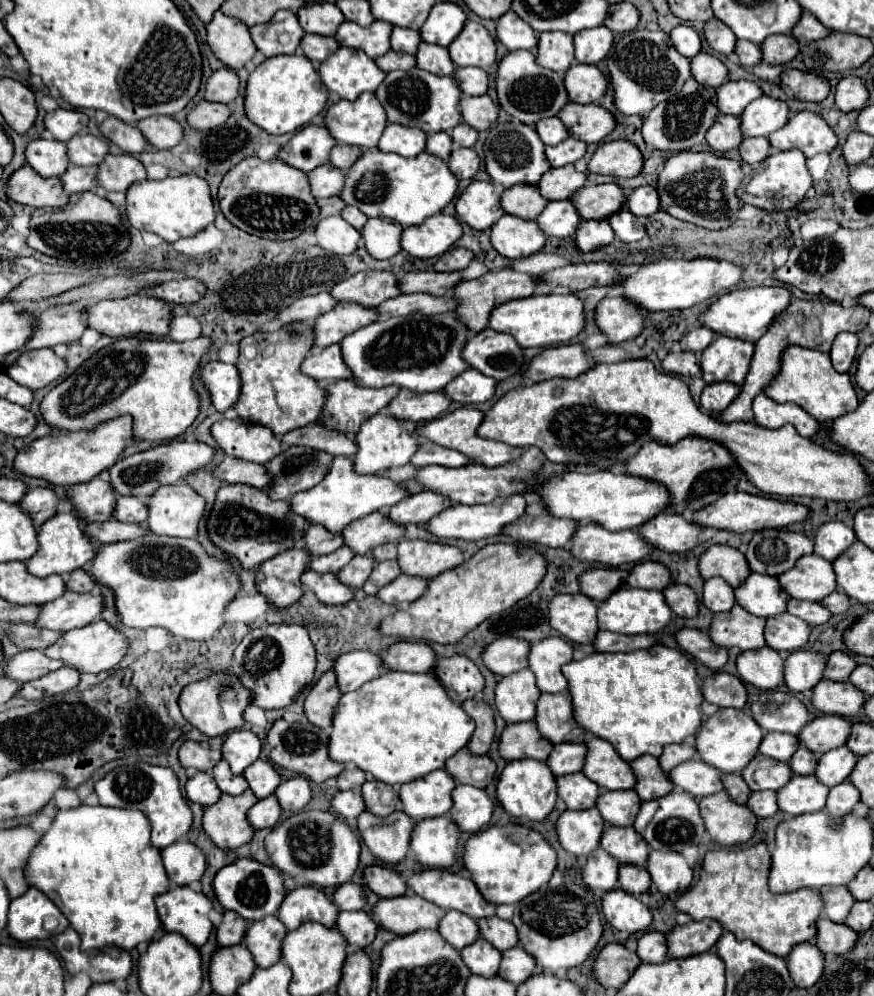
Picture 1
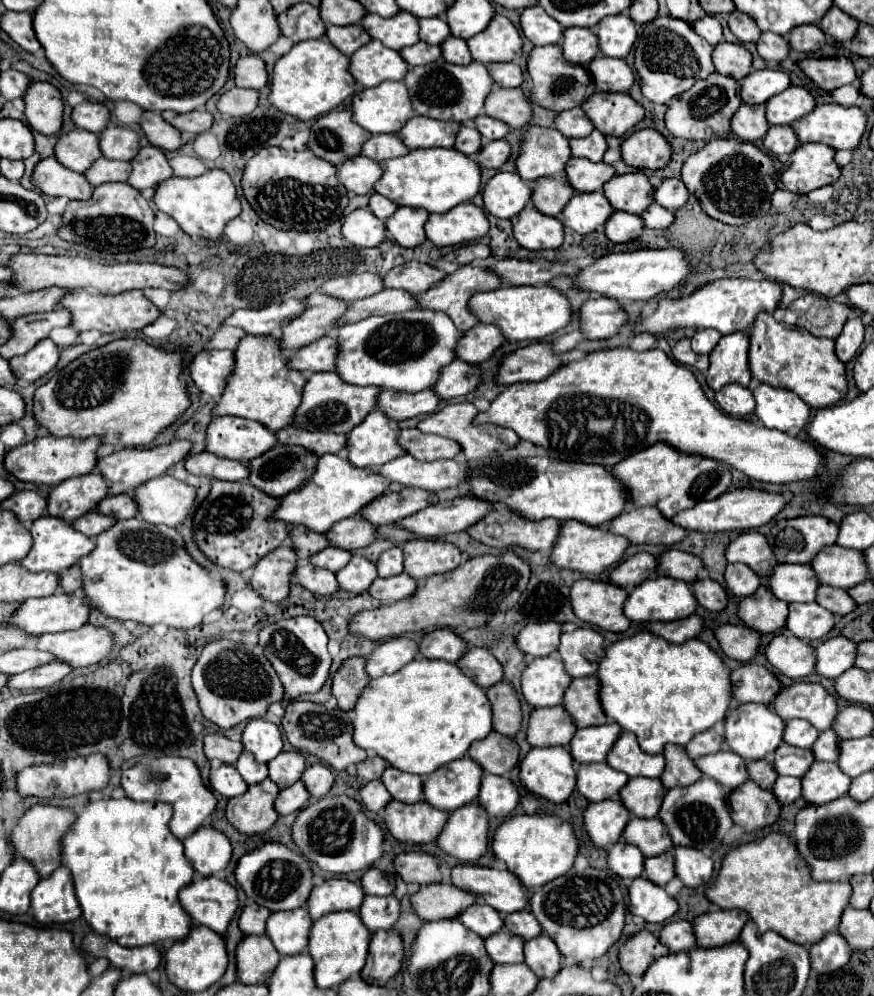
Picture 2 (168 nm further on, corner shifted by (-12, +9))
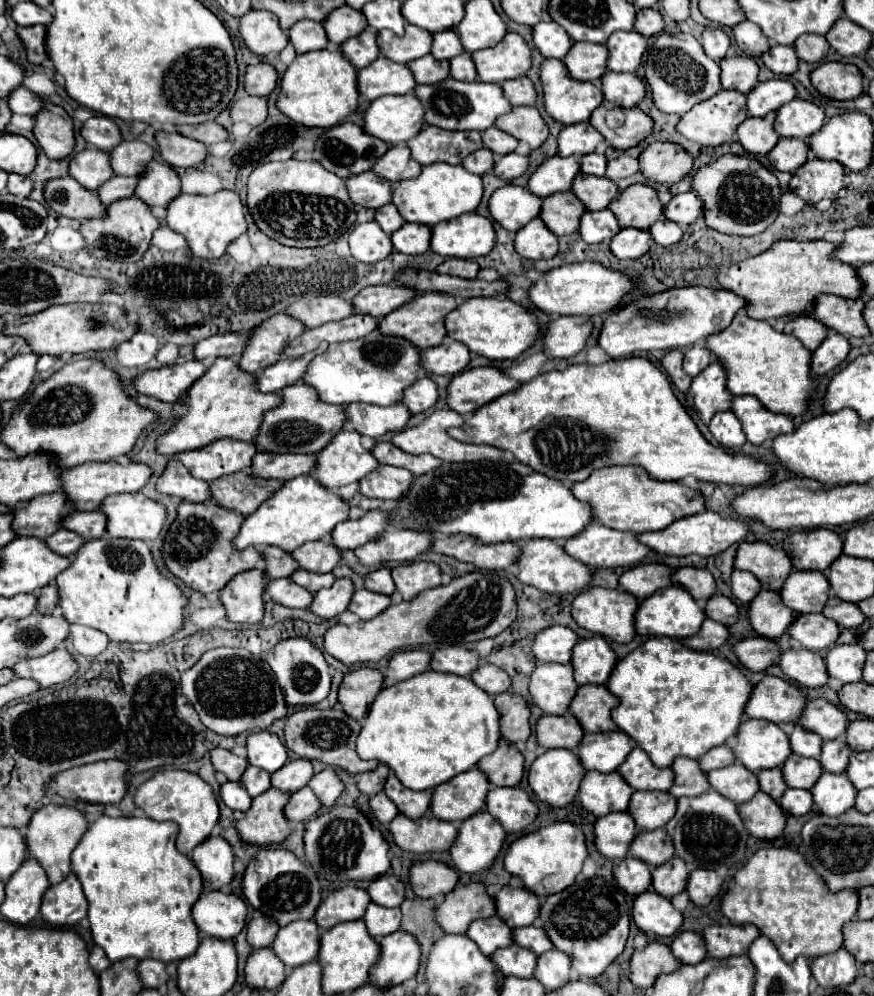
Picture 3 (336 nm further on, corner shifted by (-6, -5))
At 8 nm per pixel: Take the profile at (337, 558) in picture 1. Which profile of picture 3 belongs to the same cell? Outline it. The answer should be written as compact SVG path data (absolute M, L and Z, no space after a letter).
M296 570L292 576L290 576L298 586L310 590L310 592L318 592L322 588L330 588L336 580L336 576L330 572L330 574L314 574L314 572L306 572L306 570Z

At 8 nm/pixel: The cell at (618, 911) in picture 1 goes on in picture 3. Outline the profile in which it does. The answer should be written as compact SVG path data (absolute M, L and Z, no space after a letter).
M642 892L634 898L632 920L644 934L674 936L682 926L682 912L678 912L668 898L656 892Z

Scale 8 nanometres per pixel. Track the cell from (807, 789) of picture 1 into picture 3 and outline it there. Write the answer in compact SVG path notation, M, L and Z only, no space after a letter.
M822 772L822 776L816 780L814 788L810 788L810 794L814 798L814 806L820 814L826 816L838 816L854 806L856 790L846 780L844 774L832 774Z

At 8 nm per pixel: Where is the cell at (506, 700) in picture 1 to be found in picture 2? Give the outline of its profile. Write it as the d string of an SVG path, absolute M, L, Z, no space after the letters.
M542 656L542 658L534 658L524 674L522 674L522 694L526 698L526 702L534 708L544 708L544 706L558 706L564 702L564 690L570 686L572 676L568 676L564 662L558 656Z

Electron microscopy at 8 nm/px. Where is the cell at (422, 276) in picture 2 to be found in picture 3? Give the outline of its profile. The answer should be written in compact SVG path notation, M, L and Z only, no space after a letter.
M394 284L394 286L368 286L354 300L354 310L360 314L372 314L376 318L390 314L394 308L416 298L416 290Z

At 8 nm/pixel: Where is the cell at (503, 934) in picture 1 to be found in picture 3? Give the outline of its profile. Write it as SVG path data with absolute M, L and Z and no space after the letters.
M542 926L514 928L512 930L512 940L514 940L514 944L518 944L518 946L522 946L522 948L534 952L534 954L544 954L550 948L554 948Z

